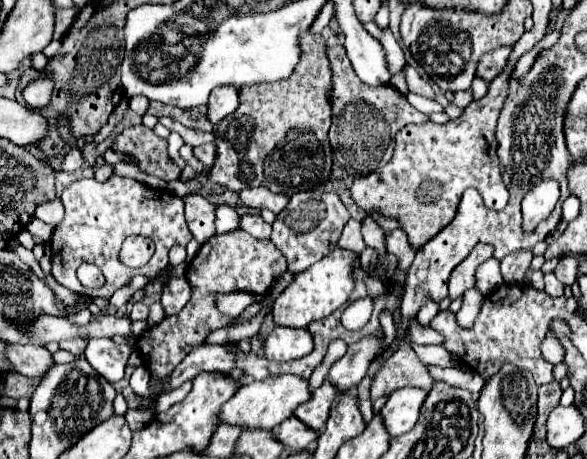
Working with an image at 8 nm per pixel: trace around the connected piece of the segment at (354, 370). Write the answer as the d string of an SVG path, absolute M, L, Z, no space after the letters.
M364 338L352 346L348 346L348 352L332 364L326 380L336 386L338 394L346 394L356 390L360 380L366 376L368 366L376 354L382 350L380 338Z

